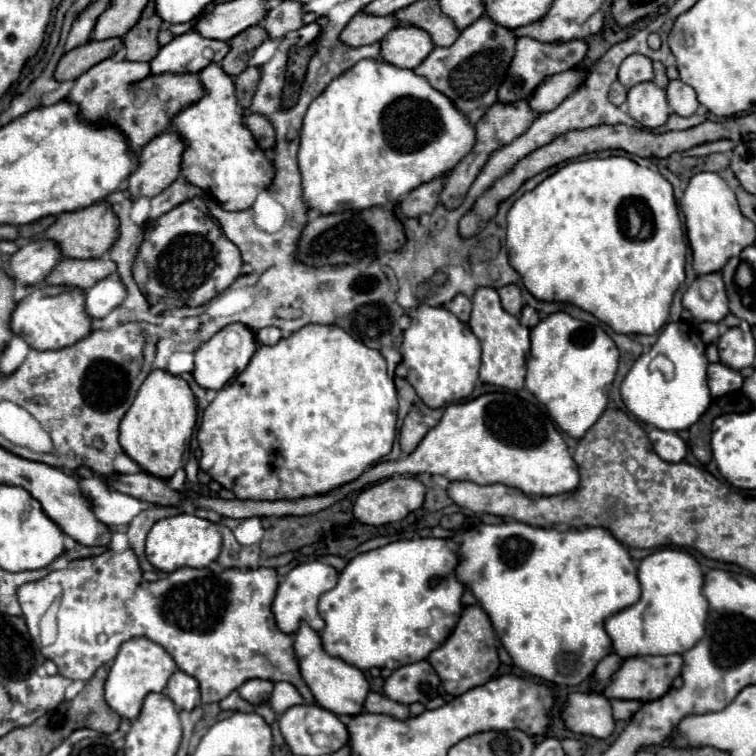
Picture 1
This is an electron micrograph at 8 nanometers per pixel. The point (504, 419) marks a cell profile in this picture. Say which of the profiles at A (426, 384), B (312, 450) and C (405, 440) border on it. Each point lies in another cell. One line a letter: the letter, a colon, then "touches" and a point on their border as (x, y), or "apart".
A: touches (455, 402)
B: touches (309, 495)
C: touches (417, 445)

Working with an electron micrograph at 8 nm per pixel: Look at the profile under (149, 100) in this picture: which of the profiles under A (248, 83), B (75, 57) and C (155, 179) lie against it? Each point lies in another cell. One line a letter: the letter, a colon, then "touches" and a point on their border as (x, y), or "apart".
A: apart
B: touches (92, 66)
C: touches (154, 137)

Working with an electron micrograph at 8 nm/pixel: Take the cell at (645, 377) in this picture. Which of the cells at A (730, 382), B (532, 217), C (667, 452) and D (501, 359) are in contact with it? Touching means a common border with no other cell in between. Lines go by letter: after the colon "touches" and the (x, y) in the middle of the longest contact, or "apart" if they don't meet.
A: touches (706, 381)
B: touches (661, 328)
C: touches (665, 429)
D: apart

